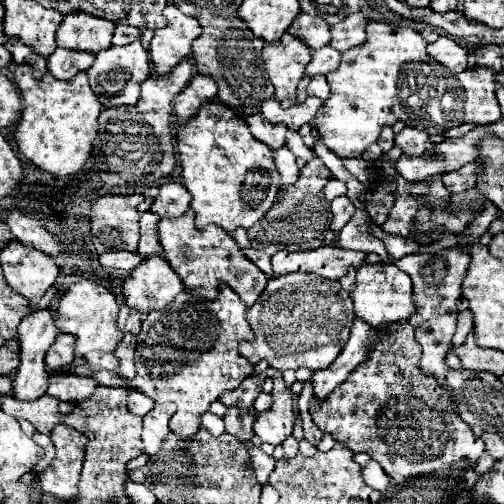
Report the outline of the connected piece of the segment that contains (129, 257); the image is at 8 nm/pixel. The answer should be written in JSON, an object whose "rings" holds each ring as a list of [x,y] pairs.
{"rings":[[[114,252],[114,254],[100,254],[100,264],[104,268],[116,268],[130,272],[134,270],[144,258],[140,254],[130,254],[130,252]]]}

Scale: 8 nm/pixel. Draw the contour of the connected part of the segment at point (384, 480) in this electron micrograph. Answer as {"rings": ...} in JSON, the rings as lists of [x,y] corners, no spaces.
{"rings":[[[370,460],[366,466],[362,466],[362,478],[372,490],[378,490],[378,492],[384,492],[390,486],[388,476],[374,460]]]}

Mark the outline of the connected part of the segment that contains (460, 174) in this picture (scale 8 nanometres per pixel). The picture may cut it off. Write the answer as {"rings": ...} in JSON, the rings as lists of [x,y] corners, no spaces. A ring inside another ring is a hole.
{"rings":[[[466,164],[464,168],[456,170],[456,172],[448,172],[442,176],[442,182],[446,186],[448,192],[464,192],[468,188],[476,186],[476,172],[478,172],[480,164]]]}

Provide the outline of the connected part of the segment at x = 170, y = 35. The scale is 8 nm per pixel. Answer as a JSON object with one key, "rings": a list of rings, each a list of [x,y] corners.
{"rings":[[[174,4],[164,8],[166,26],[154,32],[150,42],[150,62],[156,74],[168,74],[192,52],[192,42],[202,34],[196,18],[182,14]]]}

